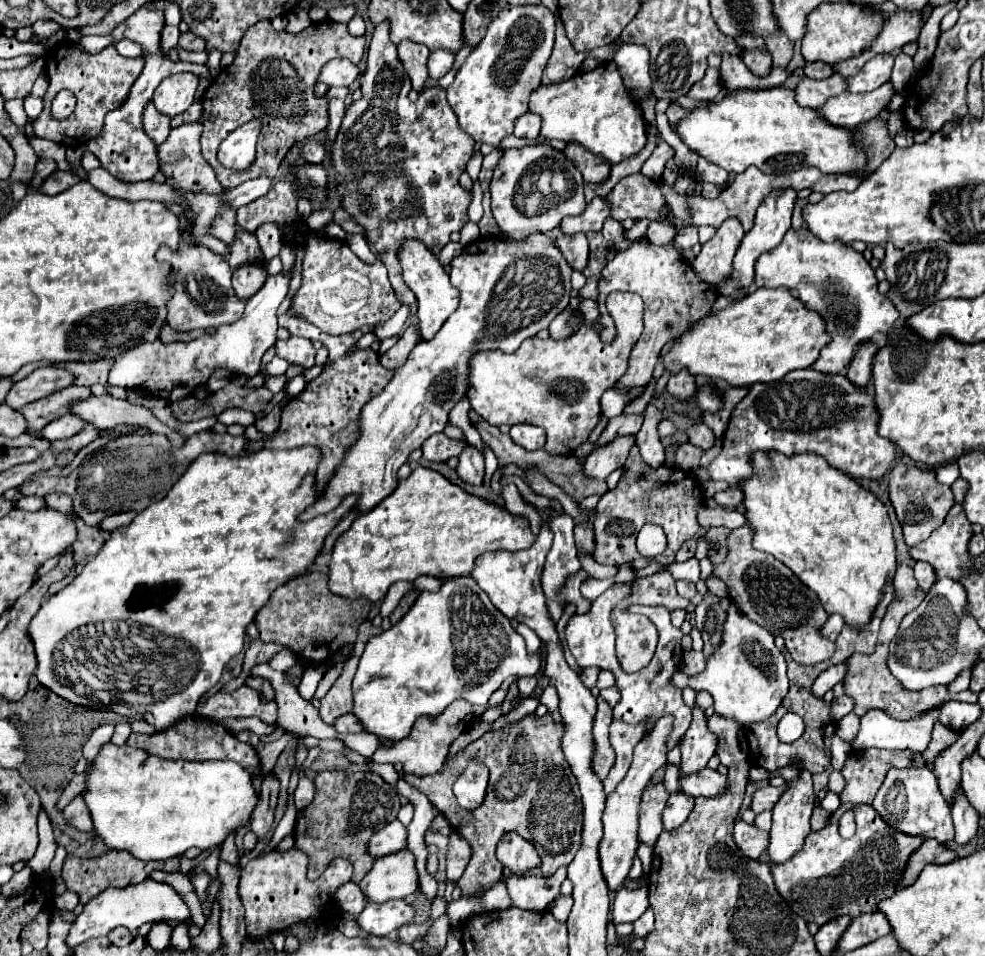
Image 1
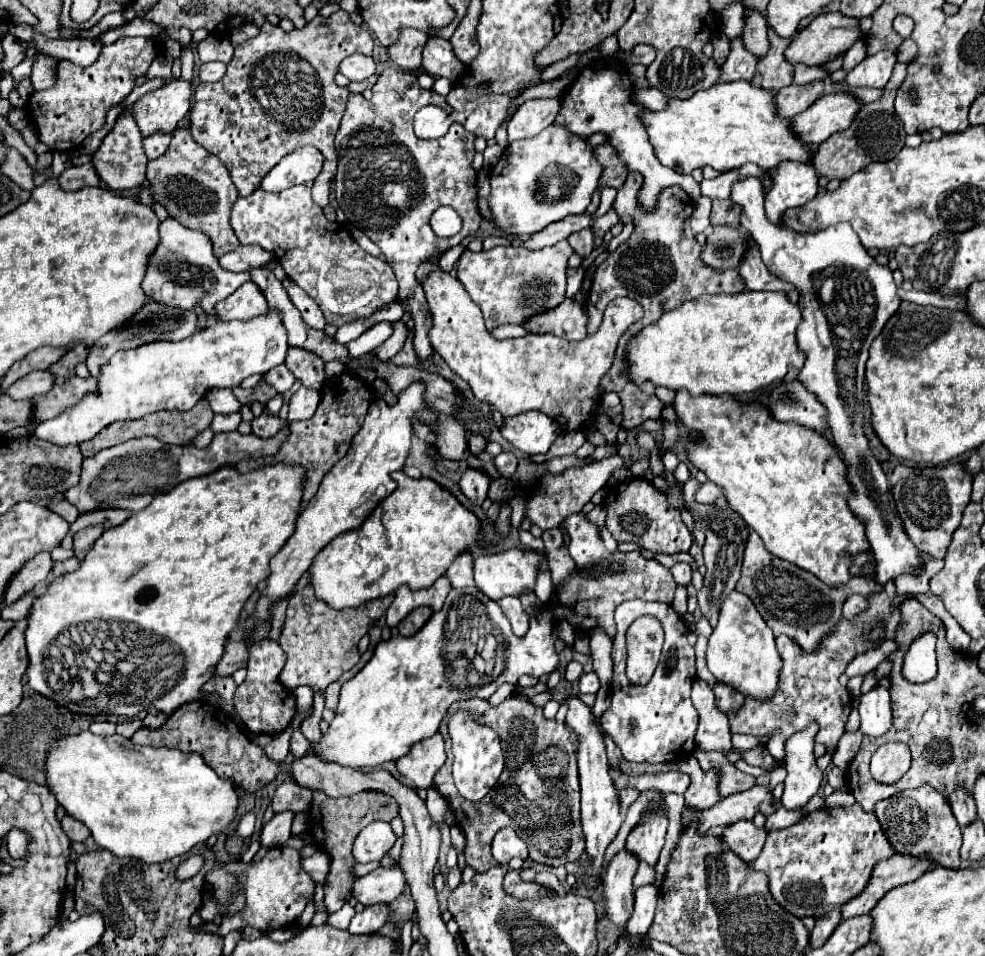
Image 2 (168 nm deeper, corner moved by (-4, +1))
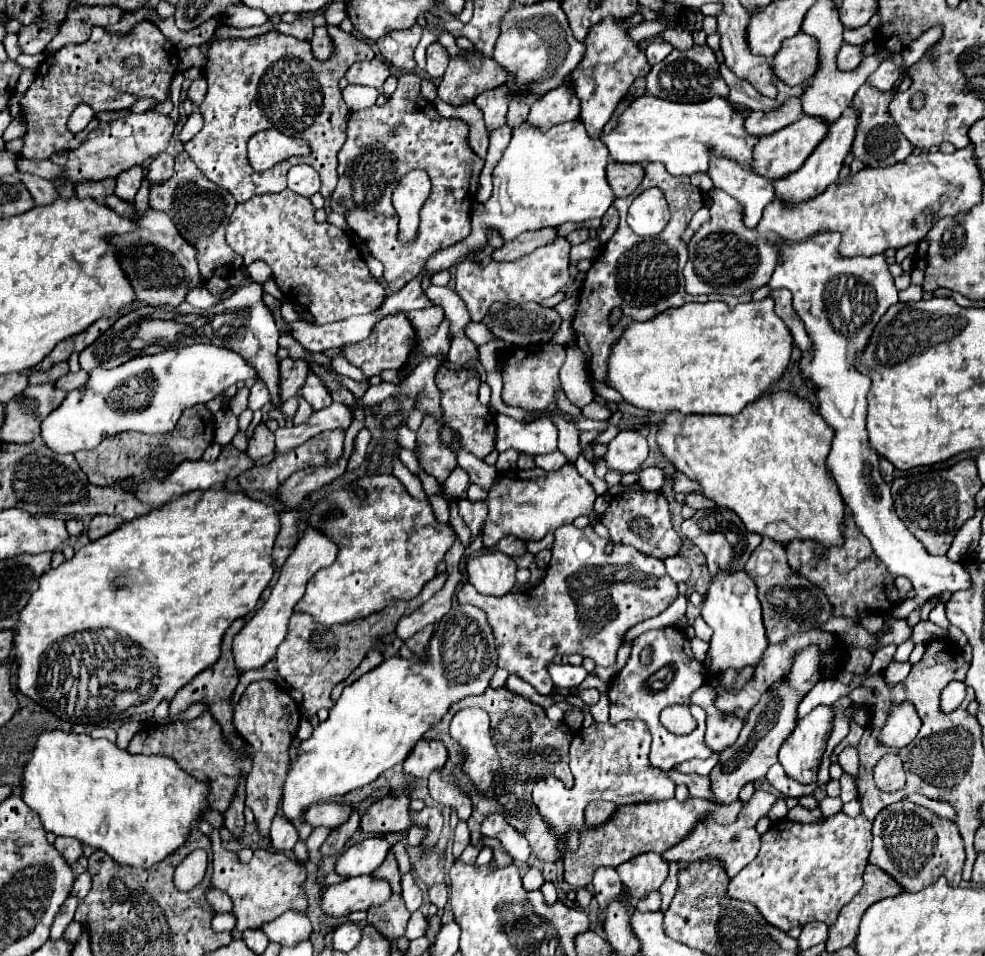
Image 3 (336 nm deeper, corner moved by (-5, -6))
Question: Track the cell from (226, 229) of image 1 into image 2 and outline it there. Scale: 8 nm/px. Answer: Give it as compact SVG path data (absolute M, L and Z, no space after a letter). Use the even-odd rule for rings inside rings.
M188 128L174 130L170 148L160 158L148 162L146 174L154 200L160 202L182 226L204 232L214 242L216 256L224 256L240 246L238 236L230 226L230 212L238 200L238 190L234 188L222 160L206 152L206 148L200 148Z

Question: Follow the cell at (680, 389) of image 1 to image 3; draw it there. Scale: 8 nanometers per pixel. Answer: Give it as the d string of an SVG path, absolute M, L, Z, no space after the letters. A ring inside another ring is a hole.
M771 391L755 399L739 415L683 415L669 413L659 425L657 445L661 455L685 473L691 481L697 481L701 493L713 499L717 505L735 511L745 523L747 531L755 531L763 537L771 537L787 545L793 539L811 539L817 543L817 553L823 553L831 545L843 545L843 499L831 479L825 459L831 451L833 427L827 427L823 417L811 407L811 403L791 391Z

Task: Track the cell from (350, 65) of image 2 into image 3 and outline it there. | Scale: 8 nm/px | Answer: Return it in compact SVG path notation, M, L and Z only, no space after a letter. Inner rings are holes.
M371 59L371 61L359 61L359 63L351 65L345 77L349 79L349 83L381 89L383 83L385 83L385 79L389 75L391 75L391 71L389 71L389 67L387 67L385 61Z

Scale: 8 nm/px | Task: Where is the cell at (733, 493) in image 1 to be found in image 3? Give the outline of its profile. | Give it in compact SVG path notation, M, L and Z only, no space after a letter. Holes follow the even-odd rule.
M695 491L685 493L683 503L689 505L689 507L693 507L693 509L707 509L707 507L713 507L713 505L715 505L715 503L711 503L707 497L703 497L701 493L695 493Z

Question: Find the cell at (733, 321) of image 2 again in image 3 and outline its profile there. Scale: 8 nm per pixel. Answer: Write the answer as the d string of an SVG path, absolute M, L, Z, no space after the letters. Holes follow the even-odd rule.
M763 299L763 301L751 301L751 303L743 303L737 305L733 311L721 303L721 301L707 301L707 303L687 303L683 307L673 307L667 309L663 313L659 313L655 319L651 321L643 321L643 323L631 323L619 337L617 343L613 343L609 359L607 359L607 385L617 389L623 397L623 401L651 411L651 413L669 413L669 411L681 411L685 415L737 415L743 407L747 407L749 403L753 403L757 397L761 397L763 393L771 391L777 383L777 379L783 375L789 357L791 357L791 349L793 349L793 339L791 333L787 329L787 325L777 317L777 313L773 311L773 299Z

